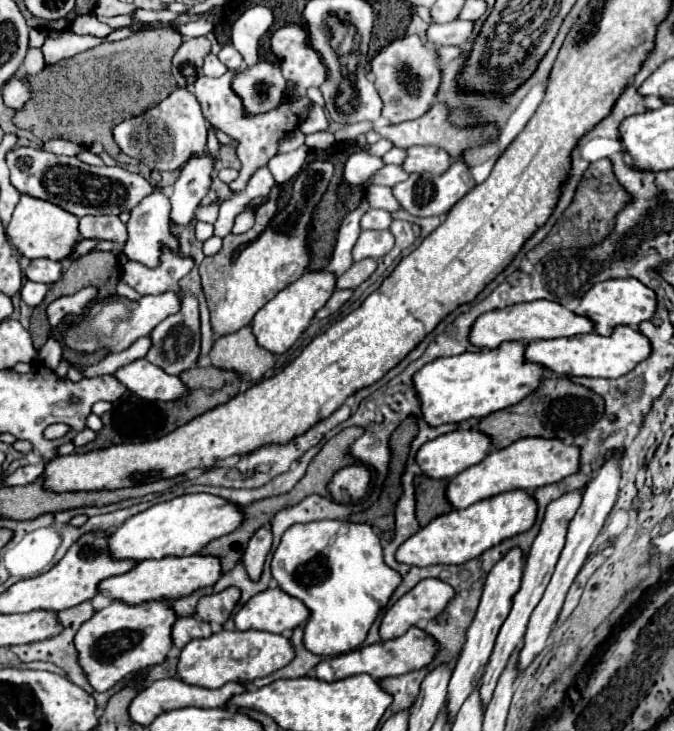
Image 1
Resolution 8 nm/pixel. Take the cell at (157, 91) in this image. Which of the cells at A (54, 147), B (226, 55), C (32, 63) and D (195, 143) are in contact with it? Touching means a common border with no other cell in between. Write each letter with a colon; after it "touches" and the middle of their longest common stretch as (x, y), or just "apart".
A: touches (65, 140)
B: apart
C: touches (35, 74)
D: touches (133, 117)

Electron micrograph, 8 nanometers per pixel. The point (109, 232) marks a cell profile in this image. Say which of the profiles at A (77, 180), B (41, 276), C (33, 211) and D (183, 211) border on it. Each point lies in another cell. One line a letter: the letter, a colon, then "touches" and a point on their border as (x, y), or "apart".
A: touches (98, 214)
B: apart
C: touches (77, 228)
D: apart

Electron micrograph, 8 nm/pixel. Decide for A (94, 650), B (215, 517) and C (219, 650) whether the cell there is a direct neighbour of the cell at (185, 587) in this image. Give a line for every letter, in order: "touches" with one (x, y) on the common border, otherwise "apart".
A: touches (141, 602)
B: touches (168, 556)
C: apart

